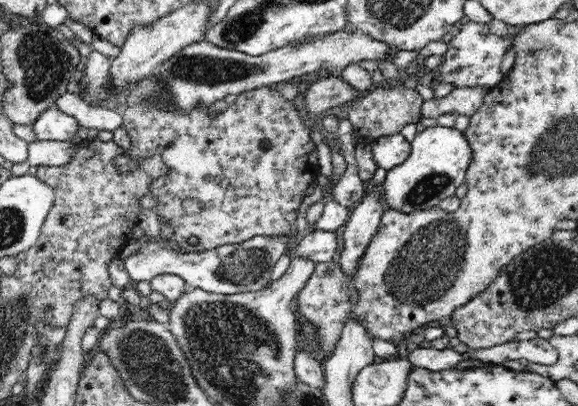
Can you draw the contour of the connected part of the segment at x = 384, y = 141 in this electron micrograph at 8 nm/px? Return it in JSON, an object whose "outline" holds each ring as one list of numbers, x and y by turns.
{"outline":[[401,133,379,137,369,145,376,165,387,171,405,162,411,152,410,142,407,142]]}

